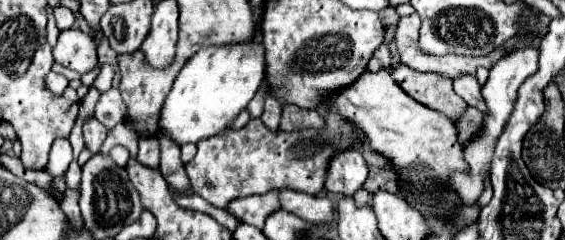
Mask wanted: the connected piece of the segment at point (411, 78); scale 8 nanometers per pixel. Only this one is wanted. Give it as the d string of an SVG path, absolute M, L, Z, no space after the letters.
M399 65L391 71L395 83L417 103L441 111L453 121L459 121L467 109L467 103L453 91L449 79L431 73L419 73L407 65Z

